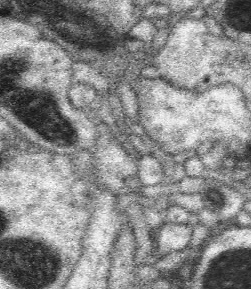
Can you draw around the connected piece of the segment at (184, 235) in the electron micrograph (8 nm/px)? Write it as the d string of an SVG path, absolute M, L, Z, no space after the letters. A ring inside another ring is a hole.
M165 222L153 233L154 256L157 259L164 258L174 252L185 251L189 246L193 226L189 223L178 224Z

